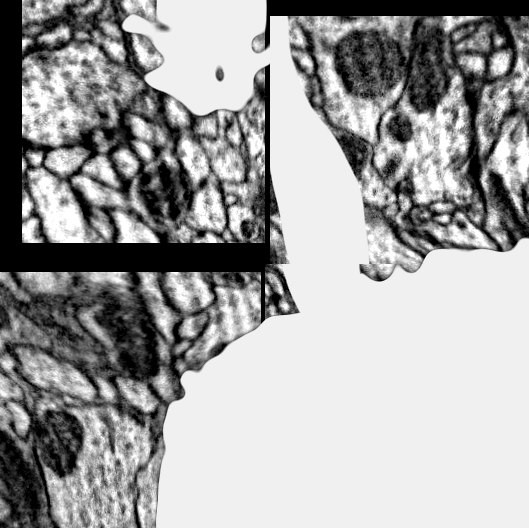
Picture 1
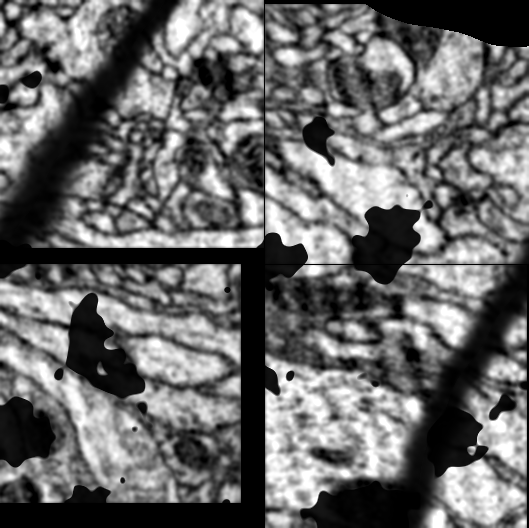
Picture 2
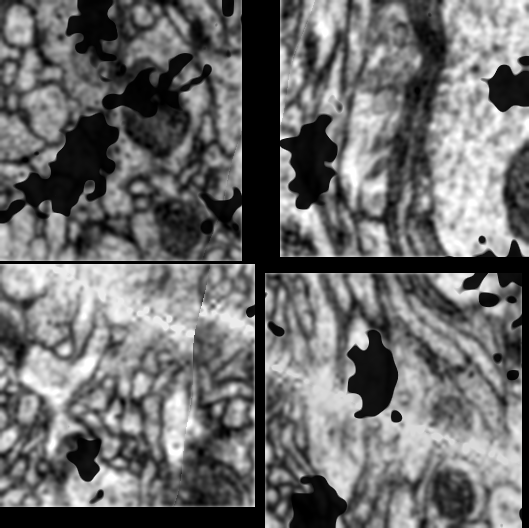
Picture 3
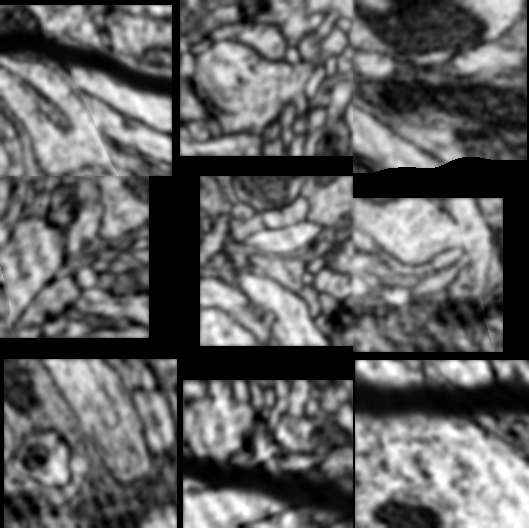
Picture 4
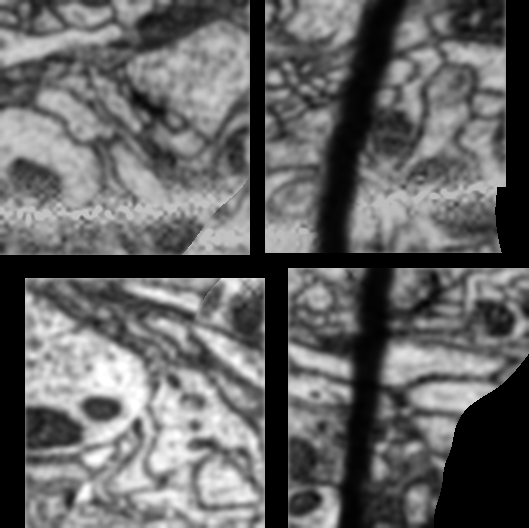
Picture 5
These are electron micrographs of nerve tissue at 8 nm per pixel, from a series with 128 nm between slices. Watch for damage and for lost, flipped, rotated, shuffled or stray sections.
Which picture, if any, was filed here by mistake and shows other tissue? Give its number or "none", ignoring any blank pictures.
1

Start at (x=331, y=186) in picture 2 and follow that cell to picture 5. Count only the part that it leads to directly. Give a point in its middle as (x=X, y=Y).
(x=129, y=171)

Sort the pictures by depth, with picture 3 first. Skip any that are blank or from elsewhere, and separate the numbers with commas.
3, 2, 4, 5

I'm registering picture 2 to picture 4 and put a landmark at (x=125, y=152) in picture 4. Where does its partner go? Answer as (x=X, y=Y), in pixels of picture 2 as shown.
(x=516, y=394)

